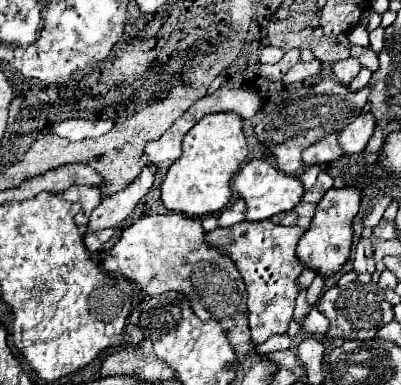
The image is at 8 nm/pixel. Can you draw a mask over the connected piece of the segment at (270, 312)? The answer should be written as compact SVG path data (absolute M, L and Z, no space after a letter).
M271 220L263 222L239 222L231 228L217 228L207 234L207 242L231 256L241 272L249 294L249 328L255 344L265 342L275 334L285 334L293 316L297 290L297 276L303 272L303 264L295 256L299 238L305 234L301 226L277 226Z

